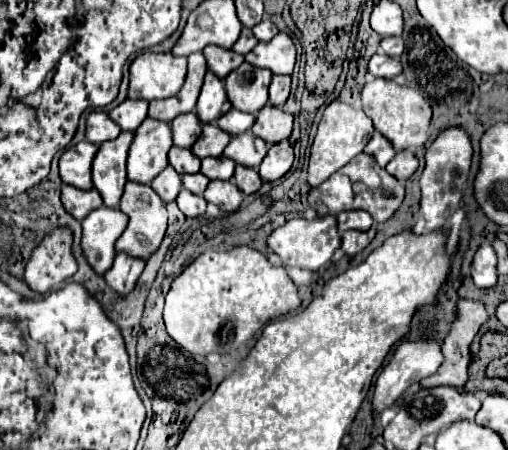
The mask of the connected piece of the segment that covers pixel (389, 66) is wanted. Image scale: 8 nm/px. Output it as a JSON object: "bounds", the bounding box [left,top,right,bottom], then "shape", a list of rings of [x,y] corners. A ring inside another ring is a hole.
{"bounds":[370,53,402,79],"shape":[[[376,53],[372,59],[370,59],[370,73],[374,77],[384,77],[384,79],[394,79],[396,75],[402,73],[402,63],[398,59],[392,59],[384,53]]]}

